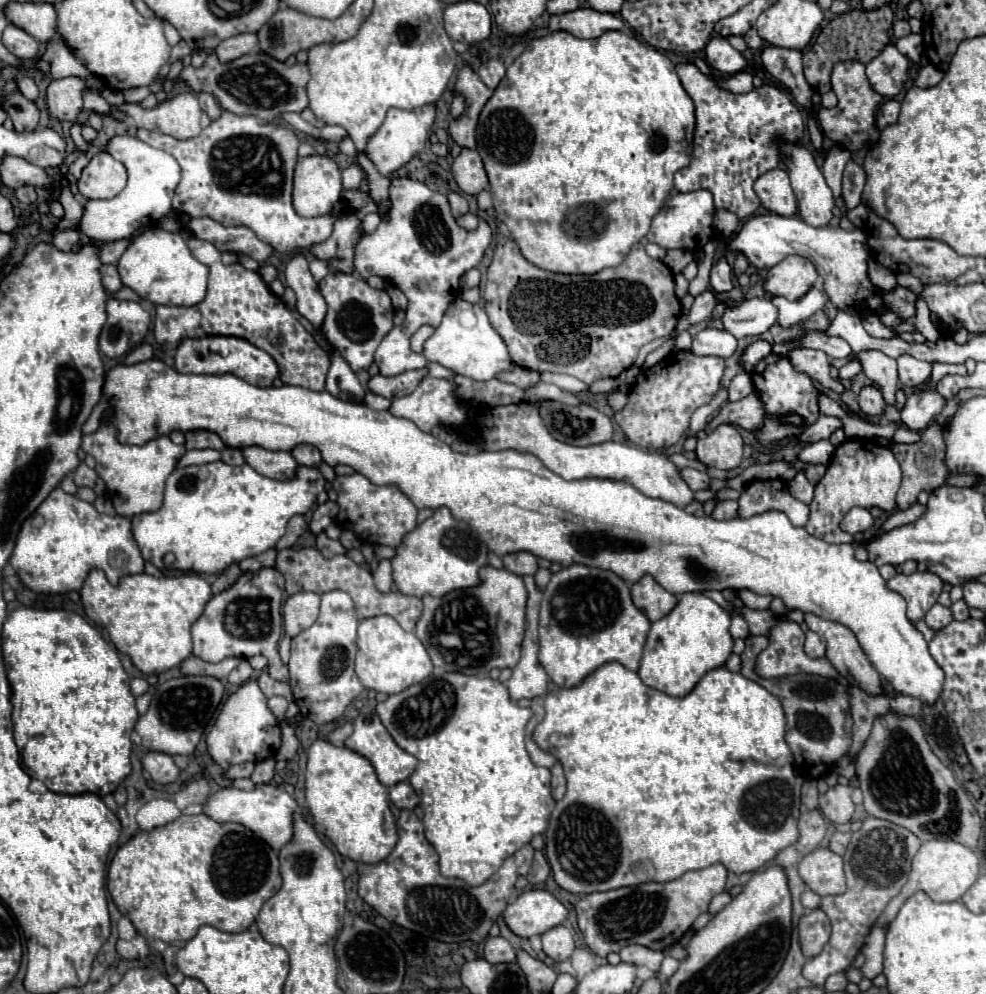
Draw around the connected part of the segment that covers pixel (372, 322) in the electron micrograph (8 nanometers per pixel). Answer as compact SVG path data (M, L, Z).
M331 274L319 282L321 294L327 302L327 316L321 332L349 362L353 372L367 370L375 360L375 350L393 328L393 306L385 290L375 290L357 274Z

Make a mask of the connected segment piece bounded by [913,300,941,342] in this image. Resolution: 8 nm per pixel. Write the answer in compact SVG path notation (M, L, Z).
M919 300L917 302L917 314L915 314L915 322L913 322L915 326L917 326L917 330L927 338L927 340L931 340L931 342L935 342L941 334L939 334L939 328L931 322L931 312L929 312L929 308L927 308L927 304L923 302L923 300Z

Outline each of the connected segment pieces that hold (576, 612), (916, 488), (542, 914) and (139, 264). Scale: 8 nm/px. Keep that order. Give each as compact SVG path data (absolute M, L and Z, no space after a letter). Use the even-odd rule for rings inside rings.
M573 564L553 574L551 582L543 592L539 614L539 662L549 674L549 678L561 688L579 686L589 674L593 674L593 670L601 668L607 662L621 662L625 668L635 672L639 668L649 628L651 622L645 618L641 610L633 606L629 586L625 580L617 578L617 574L607 570Z
M933 422L931 426L927 426L921 434L921 440L915 444L891 444L891 452L895 454L897 462L901 464L903 470L903 484L901 490L897 494L897 506L901 510L909 508L911 504L915 504L917 494L921 490L925 492L933 492L935 488L943 486L945 480L951 476L949 468L945 466L945 442L943 442L943 428Z
M545 890L523 892L503 912L509 930L521 938L543 934L567 918L567 908Z
M149 228L139 234L119 260L119 276L125 286L135 290L143 300L165 306L195 306L207 294L209 268L189 250L181 234L163 228Z

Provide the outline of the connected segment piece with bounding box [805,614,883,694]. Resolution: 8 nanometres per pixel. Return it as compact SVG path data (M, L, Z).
M805 614L809 630L821 634L827 640L827 658L829 662L851 682L865 688L869 694L883 692L883 682L865 652L861 650L855 634L839 624L823 620L815 614Z

